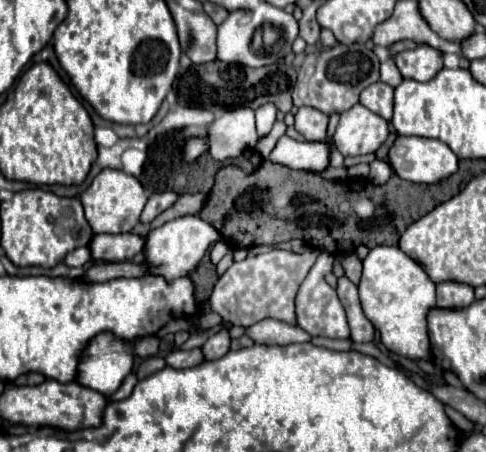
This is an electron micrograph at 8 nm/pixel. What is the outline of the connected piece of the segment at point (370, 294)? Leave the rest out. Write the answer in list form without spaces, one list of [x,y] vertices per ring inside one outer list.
[[[376,246],[364,258],[358,290],[366,318],[380,332],[380,340],[390,352],[412,360],[430,358],[426,312],[436,306],[436,284],[420,264],[406,256],[398,246]]]

